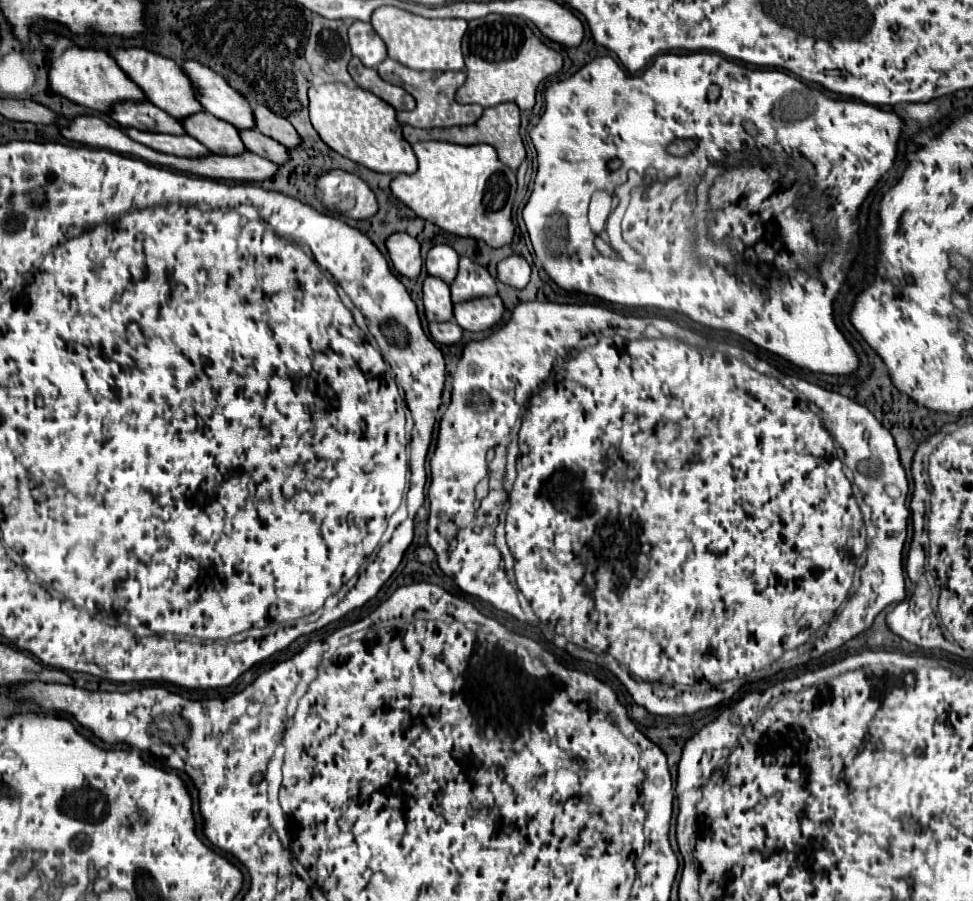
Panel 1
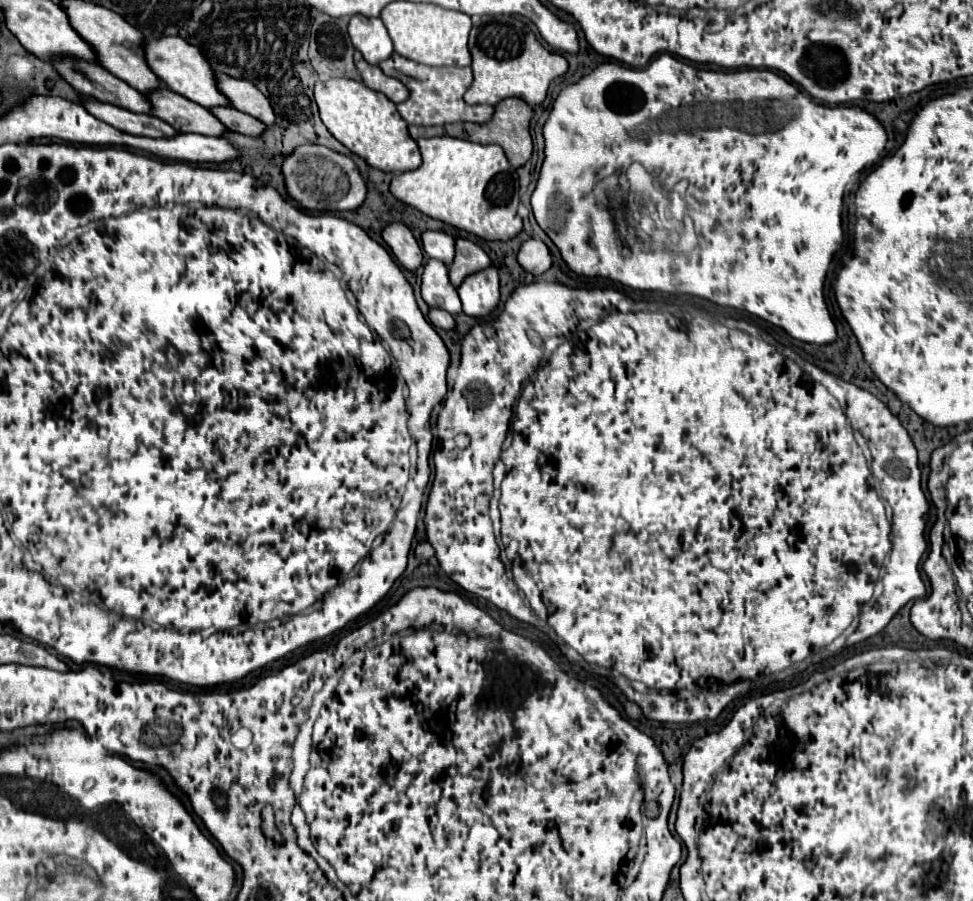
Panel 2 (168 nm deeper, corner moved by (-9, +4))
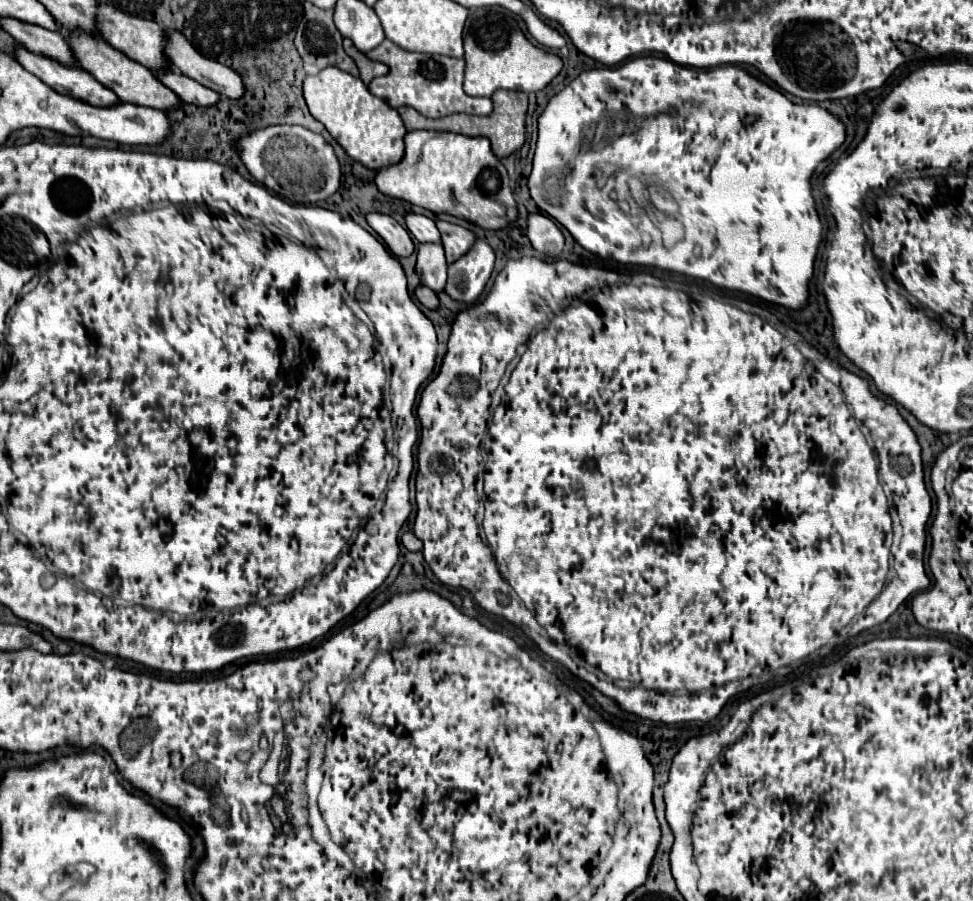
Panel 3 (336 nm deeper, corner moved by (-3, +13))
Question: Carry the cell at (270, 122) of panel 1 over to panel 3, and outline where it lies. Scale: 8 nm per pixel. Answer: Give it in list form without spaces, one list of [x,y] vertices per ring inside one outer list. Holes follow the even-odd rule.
[[[167,30],[167,34],[169,34],[167,36],[169,40],[163,52],[167,52],[167,60],[171,60],[171,66],[175,70],[215,90],[221,96],[227,96],[227,98],[243,96],[243,82],[235,70],[219,64],[213,58],[199,54],[181,32]]]

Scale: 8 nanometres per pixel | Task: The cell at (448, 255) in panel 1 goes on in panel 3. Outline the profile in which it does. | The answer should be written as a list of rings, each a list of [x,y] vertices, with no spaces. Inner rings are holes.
[[[407,214],[405,216],[405,224],[407,230],[419,240],[419,242],[441,242],[439,238],[439,230],[435,226],[435,222],[423,214]]]

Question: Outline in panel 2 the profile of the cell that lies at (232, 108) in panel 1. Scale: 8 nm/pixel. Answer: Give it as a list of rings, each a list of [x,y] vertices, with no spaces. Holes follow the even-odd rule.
[[[161,37],[155,41],[147,39],[145,53],[147,53],[149,67],[155,71],[157,77],[161,77],[161,81],[165,85],[169,85],[171,91],[175,91],[207,109],[211,109],[213,105],[229,105],[229,99],[215,85],[217,73],[213,71],[211,63],[203,57],[203,53],[197,47],[189,45],[185,39],[181,39],[181,37]]]

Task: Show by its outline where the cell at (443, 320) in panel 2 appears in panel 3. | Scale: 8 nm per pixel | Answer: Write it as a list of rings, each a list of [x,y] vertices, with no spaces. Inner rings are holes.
[[[417,286],[415,288],[415,298],[423,304],[423,306],[427,306],[427,308],[431,308],[431,310],[435,310],[437,306],[439,306],[439,300],[437,300],[437,294],[431,290],[431,288],[427,288],[427,286]]]

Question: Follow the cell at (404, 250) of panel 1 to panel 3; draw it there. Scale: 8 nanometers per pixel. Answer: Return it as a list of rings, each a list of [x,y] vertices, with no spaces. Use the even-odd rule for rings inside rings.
[[[371,212],[365,218],[367,218],[367,224],[383,238],[383,242],[389,246],[389,250],[397,258],[413,254],[413,240],[409,232],[397,220],[385,214],[377,214],[377,212]]]

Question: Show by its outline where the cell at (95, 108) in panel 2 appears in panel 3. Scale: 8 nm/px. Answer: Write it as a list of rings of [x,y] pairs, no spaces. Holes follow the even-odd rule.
[[[15,44],[15,60],[27,72],[35,74],[41,82],[45,82],[59,94],[75,96],[75,98],[81,98],[81,100],[85,100],[89,104],[97,104],[97,106],[111,106],[111,104],[119,102],[115,92],[111,92],[109,88],[99,84],[91,74],[87,74],[81,68],[65,66],[53,58],[47,58],[47,56],[41,56],[35,52],[27,52],[27,48],[23,48],[21,44]]]

